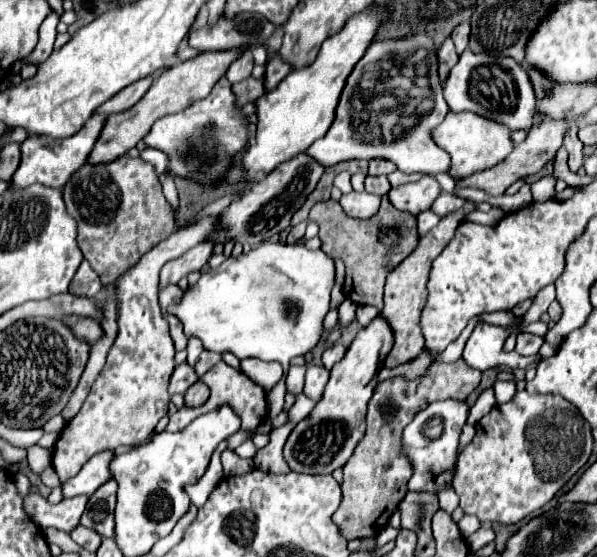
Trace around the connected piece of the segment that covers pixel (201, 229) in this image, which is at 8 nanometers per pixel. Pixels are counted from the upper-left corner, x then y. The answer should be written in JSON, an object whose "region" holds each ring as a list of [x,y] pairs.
{"region":[[[217,216],[201,218],[195,224],[189,224],[169,238],[159,242],[151,252],[143,254],[141,260],[131,266],[115,286],[115,298],[119,304],[119,332],[107,354],[107,364],[99,378],[95,380],[83,408],[79,414],[65,426],[59,440],[55,442],[53,468],[65,484],[73,478],[83,464],[97,452],[107,448],[119,448],[129,444],[143,444],[151,438],[157,422],[167,414],[169,392],[167,382],[175,370],[175,348],[169,336],[169,324],[161,316],[157,286],[159,270],[171,258],[185,254],[195,244],[203,242],[217,226]]]}

